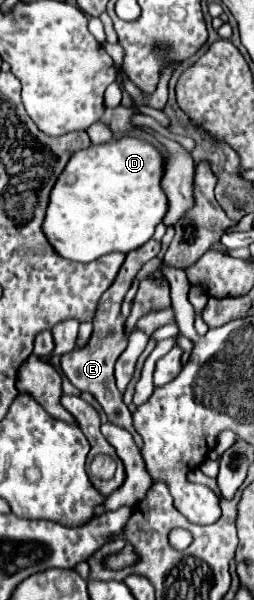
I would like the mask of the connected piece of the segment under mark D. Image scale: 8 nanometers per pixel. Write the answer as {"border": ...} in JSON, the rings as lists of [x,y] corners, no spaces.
{"border":[[[121,138],[115,142],[105,142],[99,146],[89,146],[79,150],[67,162],[67,168],[59,176],[51,202],[47,206],[43,232],[49,244],[67,260],[91,262],[109,252],[131,252],[151,240],[155,226],[163,220],[167,212],[167,198],[161,190],[163,176],[163,158],[147,142],[137,138]]]}

